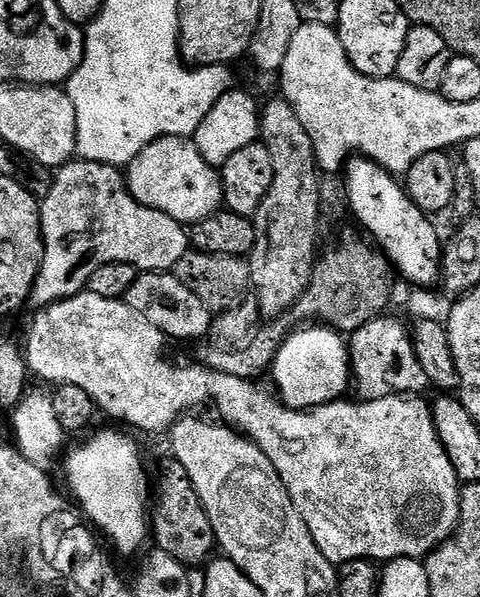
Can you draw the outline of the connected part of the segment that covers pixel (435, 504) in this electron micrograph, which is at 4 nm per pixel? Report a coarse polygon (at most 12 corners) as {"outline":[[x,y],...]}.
{"outline":[[125,299],[35,311],[27,369],[165,433],[205,400],[320,554],[422,560],[463,485],[425,395],[299,410],[166,360]]}

